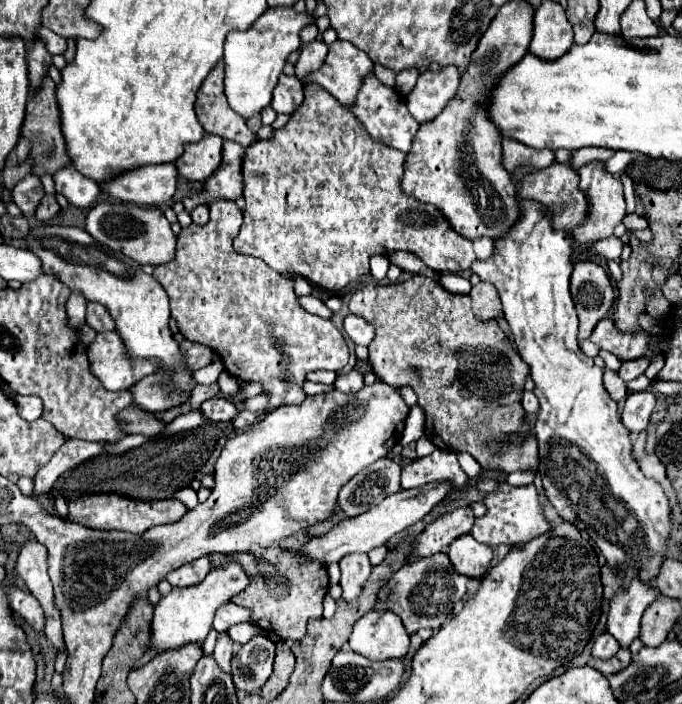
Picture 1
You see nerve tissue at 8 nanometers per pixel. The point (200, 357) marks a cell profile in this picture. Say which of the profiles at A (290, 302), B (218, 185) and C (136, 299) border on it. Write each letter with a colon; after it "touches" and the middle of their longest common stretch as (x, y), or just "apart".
A: touches (200, 343)
B: apart
C: touches (184, 359)

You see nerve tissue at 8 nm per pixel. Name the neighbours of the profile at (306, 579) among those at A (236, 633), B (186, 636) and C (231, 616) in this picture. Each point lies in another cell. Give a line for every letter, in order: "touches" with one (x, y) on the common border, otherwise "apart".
A: touches (259, 627)
B: touches (244, 570)
C: touches (245, 607)

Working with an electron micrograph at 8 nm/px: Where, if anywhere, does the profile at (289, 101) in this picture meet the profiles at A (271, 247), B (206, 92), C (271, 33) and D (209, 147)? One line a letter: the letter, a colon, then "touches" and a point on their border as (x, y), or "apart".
A: touches (301, 102)
B: apart
C: touches (274, 89)
D: apart

